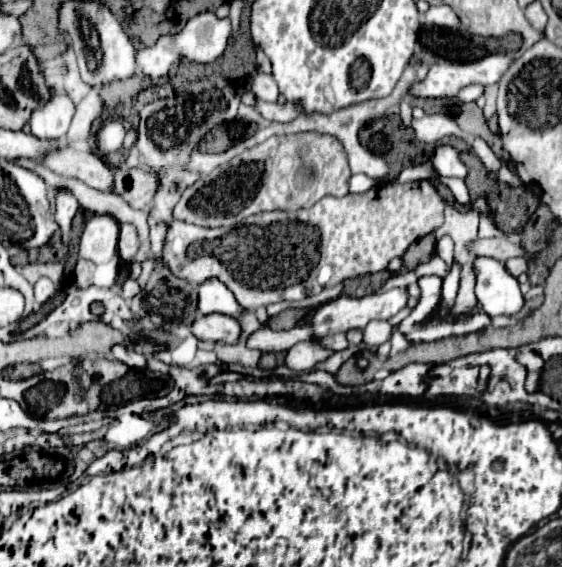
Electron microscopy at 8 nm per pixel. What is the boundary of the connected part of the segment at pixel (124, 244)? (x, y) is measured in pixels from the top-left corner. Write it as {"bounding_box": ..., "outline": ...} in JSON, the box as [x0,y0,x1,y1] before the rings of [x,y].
{"bounding_box":[118,224,138,260],"outline":[[[120,224],[120,240],[118,240],[118,252],[122,260],[130,260],[138,250],[138,232],[132,224]]]}

